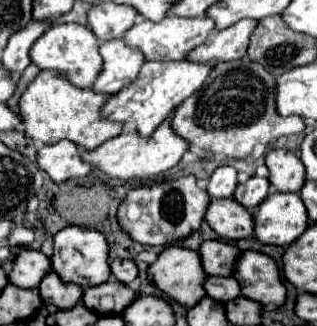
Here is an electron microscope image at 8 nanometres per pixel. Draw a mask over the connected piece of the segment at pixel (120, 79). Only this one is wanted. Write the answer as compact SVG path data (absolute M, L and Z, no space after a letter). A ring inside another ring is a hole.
M121 38L103 42L99 52L105 64L97 82L93 84L95 92L115 94L117 90L129 86L145 64L145 56L139 54L139 50L131 50L131 46L125 46L125 40Z

